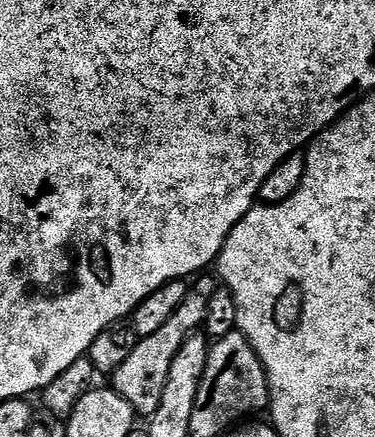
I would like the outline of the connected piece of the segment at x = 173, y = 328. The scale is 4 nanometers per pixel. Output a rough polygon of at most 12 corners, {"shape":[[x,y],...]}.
{"shape":[[203,275],[185,303],[140,337],[113,388],[150,419],[161,407],[177,351],[203,329],[219,288]]}

